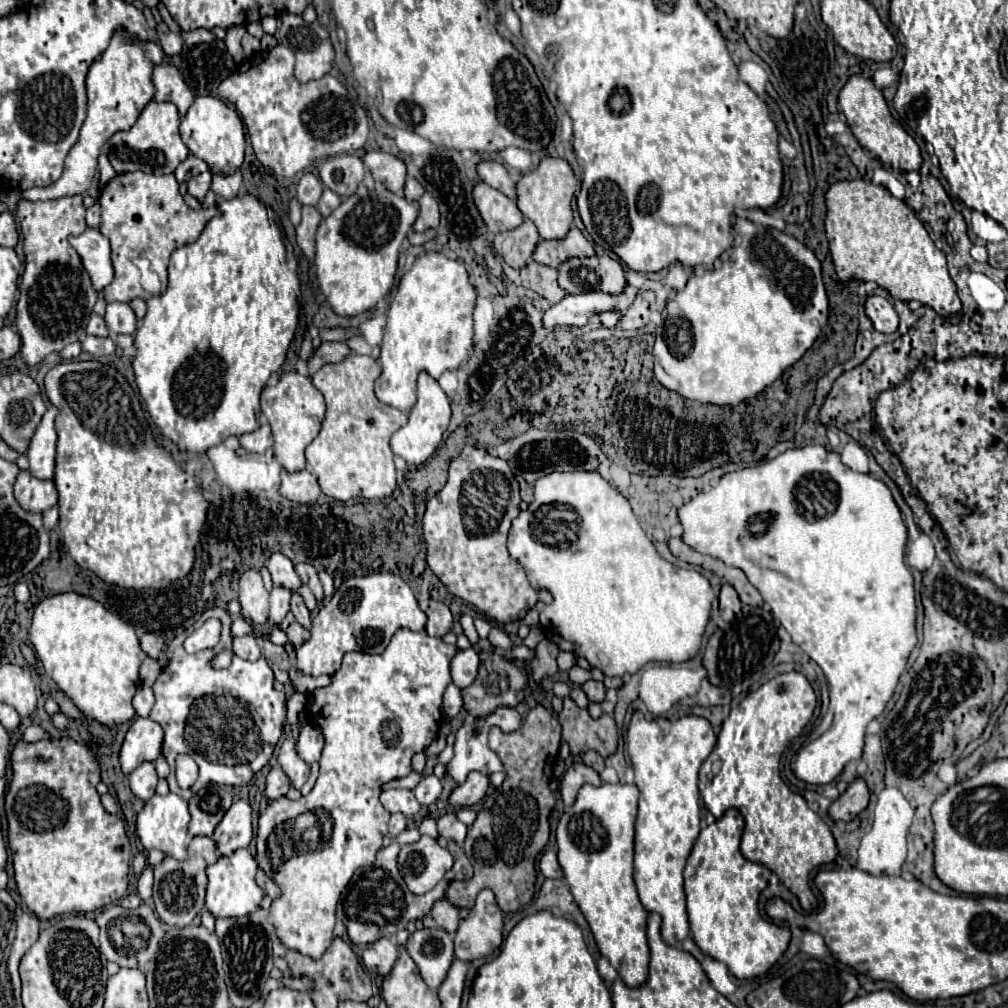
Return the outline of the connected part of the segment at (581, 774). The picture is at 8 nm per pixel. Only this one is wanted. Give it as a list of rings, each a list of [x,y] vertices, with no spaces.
[[[576,763],[564,773],[562,783],[560,783],[560,795],[562,795],[562,801],[564,801],[566,807],[572,807],[572,803],[576,801],[578,789],[584,783],[590,783],[590,785],[598,787],[602,783],[602,779],[592,767],[586,767],[584,763]]]

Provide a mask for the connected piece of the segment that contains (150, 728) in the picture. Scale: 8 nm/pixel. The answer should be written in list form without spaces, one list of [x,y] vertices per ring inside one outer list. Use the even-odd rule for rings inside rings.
[[[138,717],[122,743],[120,749],[120,767],[124,775],[130,775],[140,763],[144,761],[156,761],[160,757],[162,747],[162,727],[154,723],[152,719]]]

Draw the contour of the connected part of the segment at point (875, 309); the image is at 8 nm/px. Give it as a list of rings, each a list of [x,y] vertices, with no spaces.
[[[872,295],[864,303],[866,315],[874,323],[874,329],[880,333],[894,333],[898,329],[898,313],[894,311],[892,303],[884,297]]]

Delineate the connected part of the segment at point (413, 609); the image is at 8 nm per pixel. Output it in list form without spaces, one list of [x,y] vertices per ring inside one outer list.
[[[372,573],[364,577],[346,579],[334,593],[328,605],[322,605],[312,621],[312,637],[298,649],[298,669],[308,675],[332,675],[340,667],[344,653],[360,651],[368,655],[382,653],[392,635],[408,627],[412,631],[422,631],[426,625],[426,615],[418,607],[412,589],[402,581],[402,577],[392,573]]]

